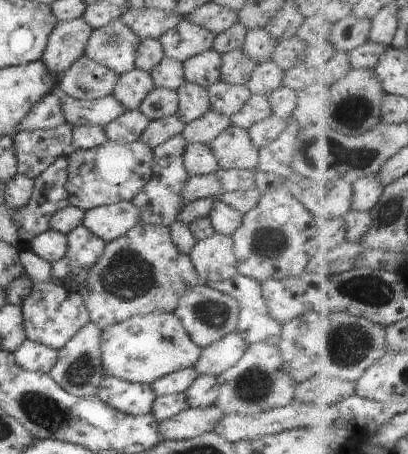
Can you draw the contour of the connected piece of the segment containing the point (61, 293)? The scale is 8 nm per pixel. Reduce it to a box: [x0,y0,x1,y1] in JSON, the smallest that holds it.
[22,282,91,350]

